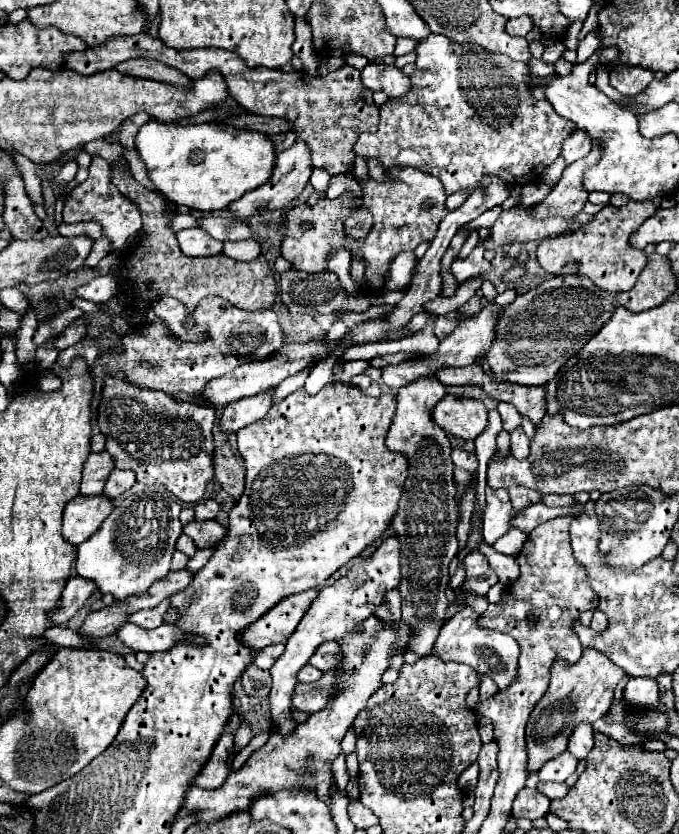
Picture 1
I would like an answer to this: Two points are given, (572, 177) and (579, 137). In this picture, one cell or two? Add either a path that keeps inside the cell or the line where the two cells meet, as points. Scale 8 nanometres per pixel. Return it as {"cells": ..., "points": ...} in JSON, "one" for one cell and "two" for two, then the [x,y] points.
{"cells":"two","points":[[567,165],[573,164],[574,162],[577,162],[578,160],[585,158],[590,153],[593,143]]}

